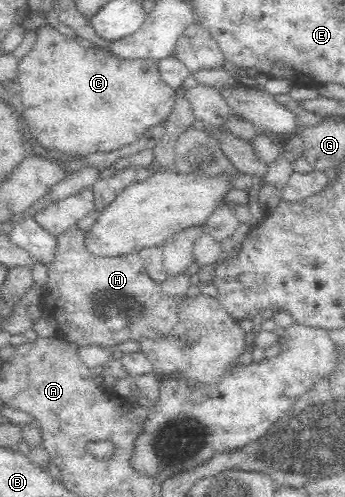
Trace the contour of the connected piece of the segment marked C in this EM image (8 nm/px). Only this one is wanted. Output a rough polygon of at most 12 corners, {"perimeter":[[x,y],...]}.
{"perimeter":[[50,25],[18,63],[30,134],[88,156],[164,125],[177,92]]}

